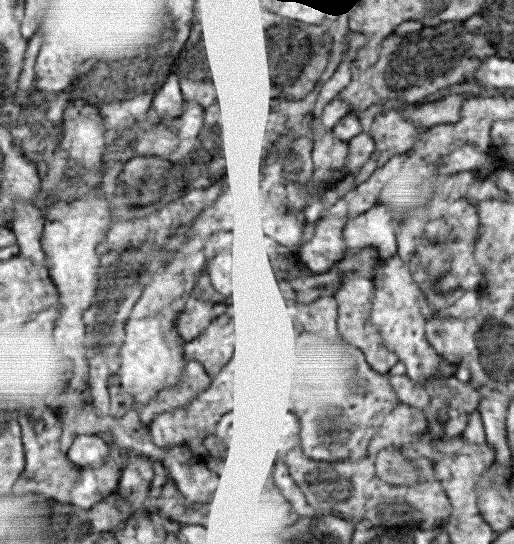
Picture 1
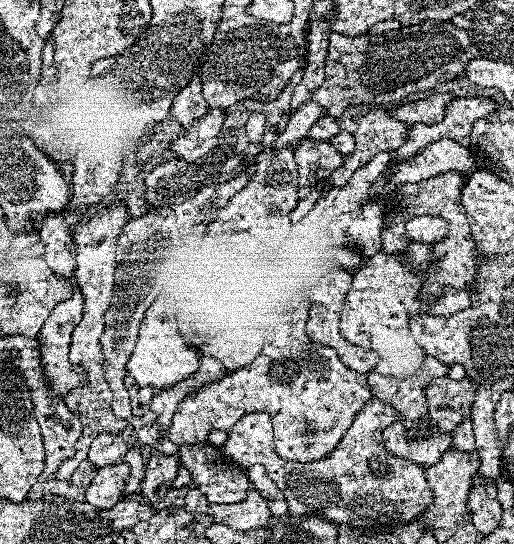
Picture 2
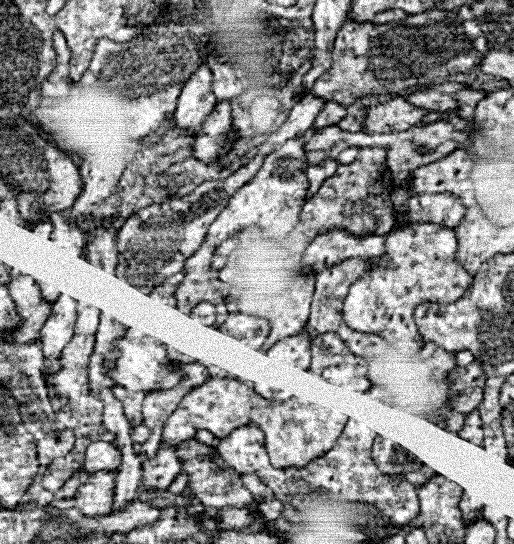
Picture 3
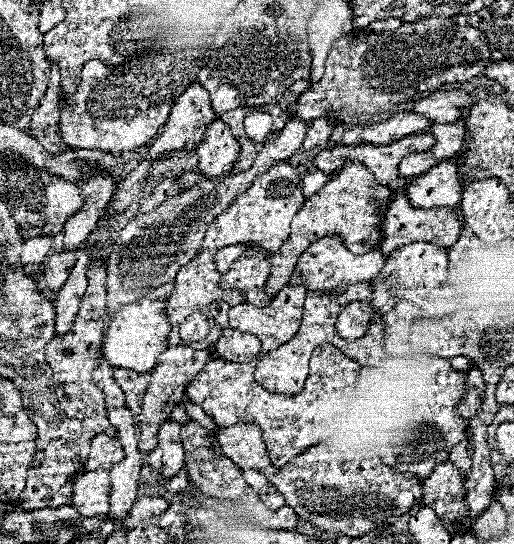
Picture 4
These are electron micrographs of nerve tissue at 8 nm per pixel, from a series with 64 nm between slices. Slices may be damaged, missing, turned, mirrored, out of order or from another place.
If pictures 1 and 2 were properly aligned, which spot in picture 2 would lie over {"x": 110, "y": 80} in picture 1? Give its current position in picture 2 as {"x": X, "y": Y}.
{"x": 129, "y": 80}

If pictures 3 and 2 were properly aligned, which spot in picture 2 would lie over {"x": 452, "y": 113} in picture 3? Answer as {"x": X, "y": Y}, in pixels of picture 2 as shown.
{"x": 446, "y": 125}

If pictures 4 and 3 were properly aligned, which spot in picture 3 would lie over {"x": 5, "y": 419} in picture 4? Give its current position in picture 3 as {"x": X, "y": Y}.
{"x": 0, "y": 430}

